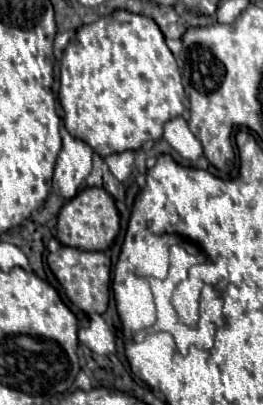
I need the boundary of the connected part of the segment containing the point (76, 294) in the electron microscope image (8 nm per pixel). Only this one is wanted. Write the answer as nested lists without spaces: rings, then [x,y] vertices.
[[[61,247],[57,253],[47,257],[49,269],[65,287],[69,301],[85,313],[105,313],[109,303],[109,281],[111,281],[111,259],[101,251],[81,251],[73,247]]]

